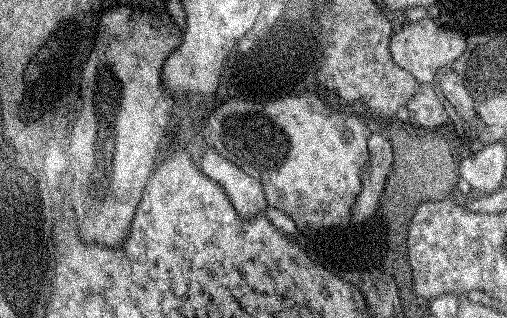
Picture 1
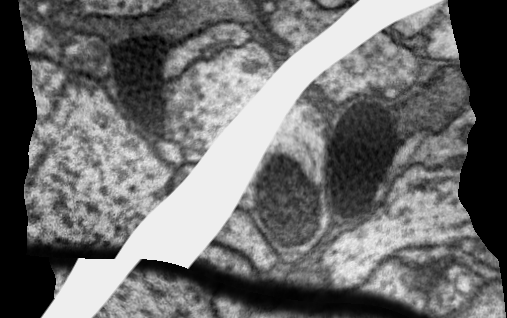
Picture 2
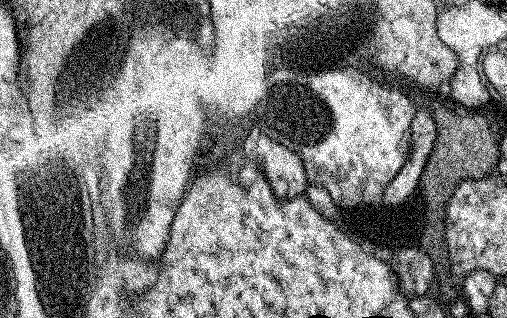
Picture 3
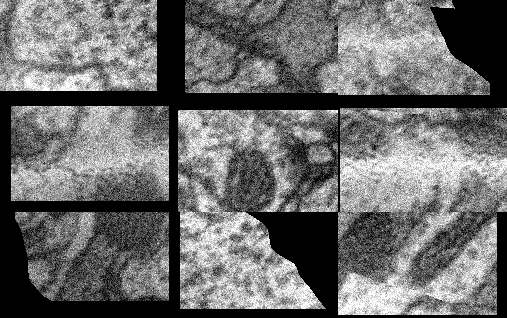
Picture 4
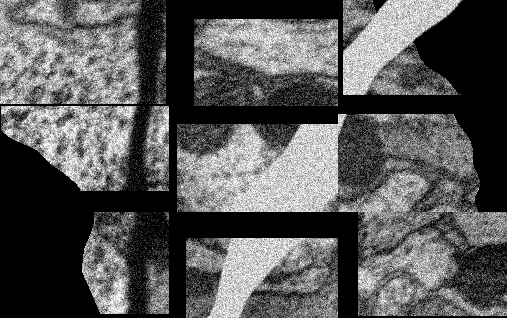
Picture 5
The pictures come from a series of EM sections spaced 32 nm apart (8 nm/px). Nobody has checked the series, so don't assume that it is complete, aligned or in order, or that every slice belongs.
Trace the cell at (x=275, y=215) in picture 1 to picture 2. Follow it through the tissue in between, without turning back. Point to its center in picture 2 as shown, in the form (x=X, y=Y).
(x=168, y=151)

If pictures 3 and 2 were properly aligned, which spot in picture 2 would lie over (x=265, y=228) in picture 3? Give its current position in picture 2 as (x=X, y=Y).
(x=138, y=211)

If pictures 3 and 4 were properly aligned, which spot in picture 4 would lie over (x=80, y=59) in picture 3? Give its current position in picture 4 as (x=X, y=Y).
(x=346, y=260)

